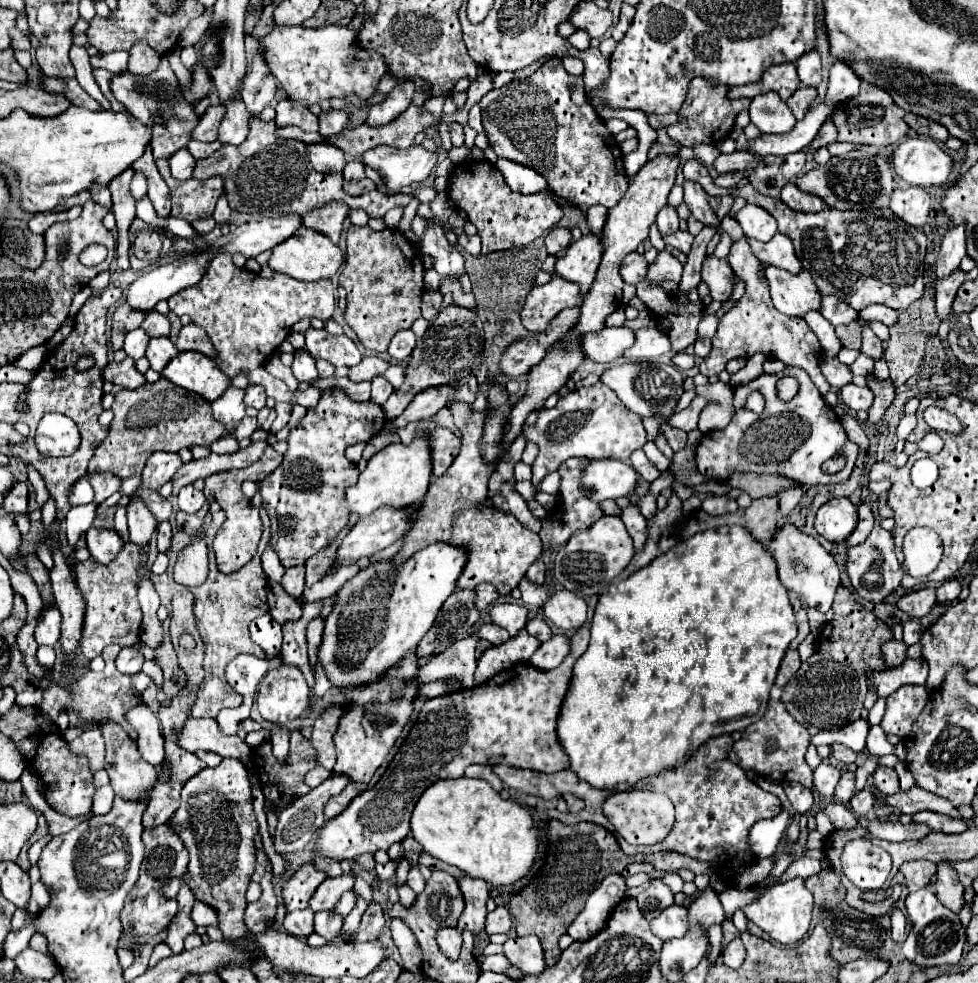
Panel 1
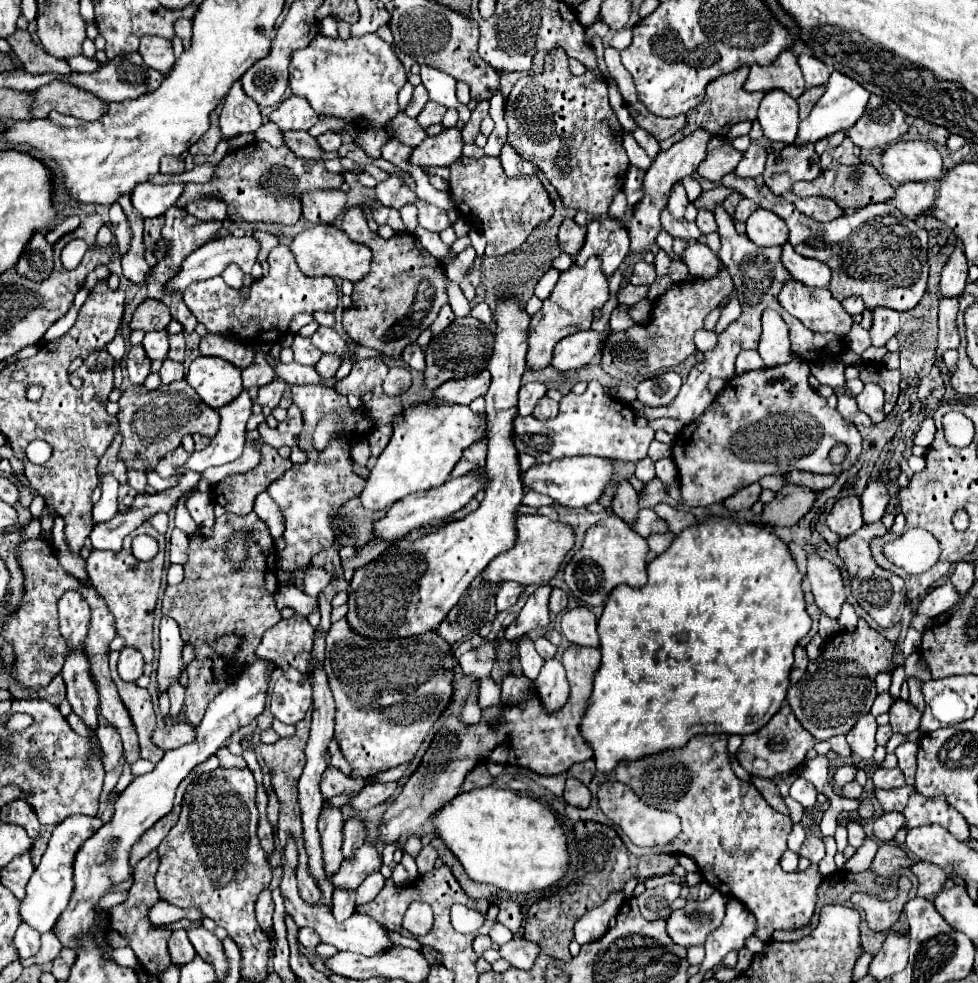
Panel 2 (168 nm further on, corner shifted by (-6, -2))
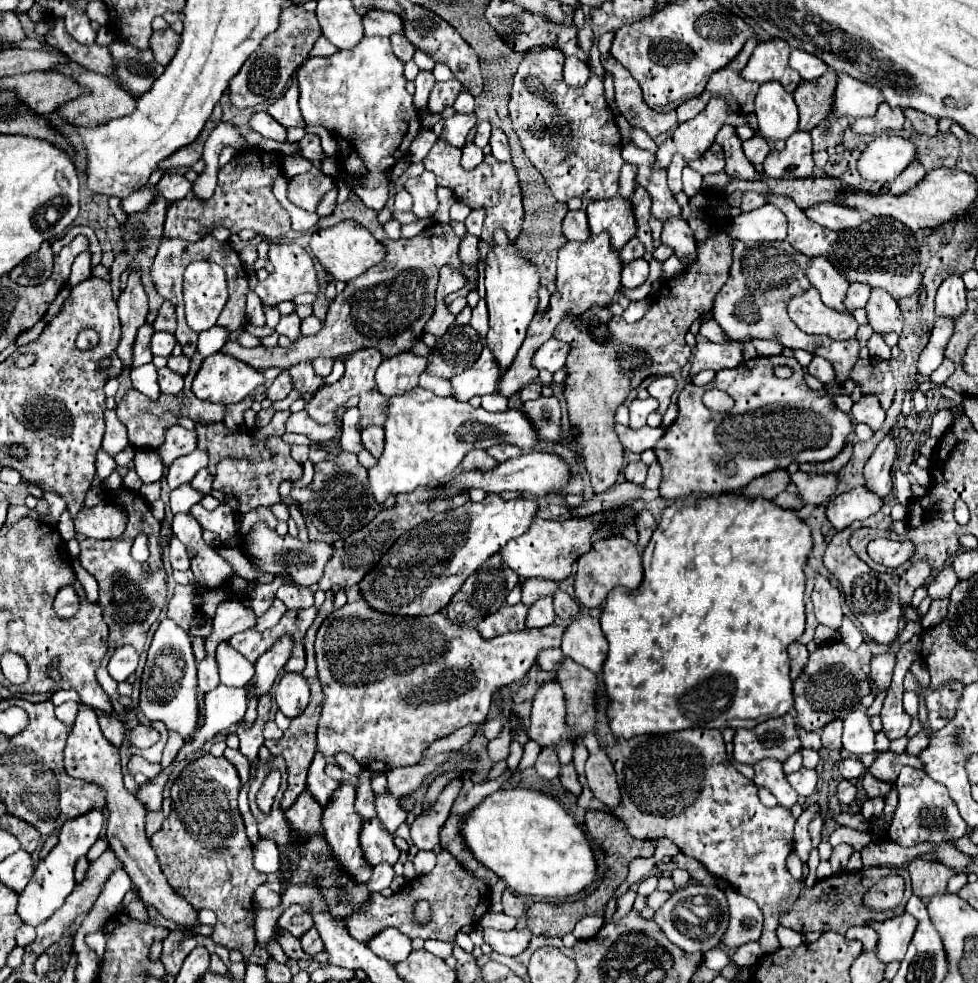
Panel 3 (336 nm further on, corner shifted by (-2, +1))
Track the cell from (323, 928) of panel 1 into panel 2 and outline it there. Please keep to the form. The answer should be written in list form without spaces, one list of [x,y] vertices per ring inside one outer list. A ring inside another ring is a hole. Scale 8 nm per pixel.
[[[334,892],[332,898],[332,914],[336,922],[344,922],[354,912],[354,892]]]

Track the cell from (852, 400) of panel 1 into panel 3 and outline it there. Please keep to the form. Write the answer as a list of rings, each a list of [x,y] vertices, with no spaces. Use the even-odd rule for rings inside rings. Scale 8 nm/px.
[[[862,397],[854,403],[850,413],[856,423],[866,423],[872,431],[878,431],[884,423],[884,409],[880,409],[876,397]]]

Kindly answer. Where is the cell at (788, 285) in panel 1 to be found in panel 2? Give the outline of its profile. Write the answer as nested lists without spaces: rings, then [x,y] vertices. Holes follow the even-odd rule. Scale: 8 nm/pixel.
[[[788,280],[778,294],[778,302],[814,332],[832,332],[844,338],[852,326],[852,318],[828,288],[808,288],[798,280]]]

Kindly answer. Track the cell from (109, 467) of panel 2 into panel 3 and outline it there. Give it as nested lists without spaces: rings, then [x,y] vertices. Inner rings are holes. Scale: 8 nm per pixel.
[[[106,409],[106,415],[104,417],[106,417],[106,433],[104,433],[102,449],[114,457],[120,449],[124,449],[128,445],[126,427],[118,419],[116,411],[112,411],[112,409]]]

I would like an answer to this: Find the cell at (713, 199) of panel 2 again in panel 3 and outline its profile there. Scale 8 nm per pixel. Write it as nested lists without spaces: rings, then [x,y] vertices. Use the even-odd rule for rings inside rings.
[[[822,177],[822,179],[758,179],[758,181],[732,181],[724,193],[730,195],[732,191],[758,191],[762,195],[774,193],[774,195],[786,195],[790,197],[800,209],[808,209],[820,201],[832,201],[836,195],[840,195],[840,179],[834,177]]]

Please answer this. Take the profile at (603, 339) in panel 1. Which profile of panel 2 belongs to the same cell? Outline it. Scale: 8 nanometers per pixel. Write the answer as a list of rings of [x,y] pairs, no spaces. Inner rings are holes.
[[[596,330],[570,334],[556,344],[552,366],[562,372],[586,366],[596,356],[602,354],[602,342],[604,342],[604,336]]]

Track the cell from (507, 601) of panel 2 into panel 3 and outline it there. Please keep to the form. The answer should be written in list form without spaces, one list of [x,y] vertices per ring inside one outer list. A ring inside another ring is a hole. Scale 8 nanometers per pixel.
[[[526,579],[522,583],[522,603],[532,605],[536,603],[540,597],[552,597],[558,591],[558,583],[556,581],[548,581],[548,579]]]

